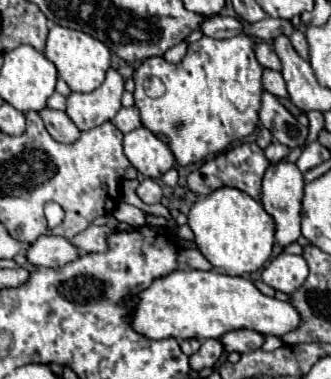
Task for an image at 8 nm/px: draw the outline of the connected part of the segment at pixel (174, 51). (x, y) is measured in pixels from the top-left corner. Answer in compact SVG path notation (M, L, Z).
M181 41L179 45L175 45L175 47L171 47L169 51L165 51L163 59L165 59L165 61L169 61L169 63L179 63L179 61L183 59L185 51L187 51L187 43L185 43L185 41Z

